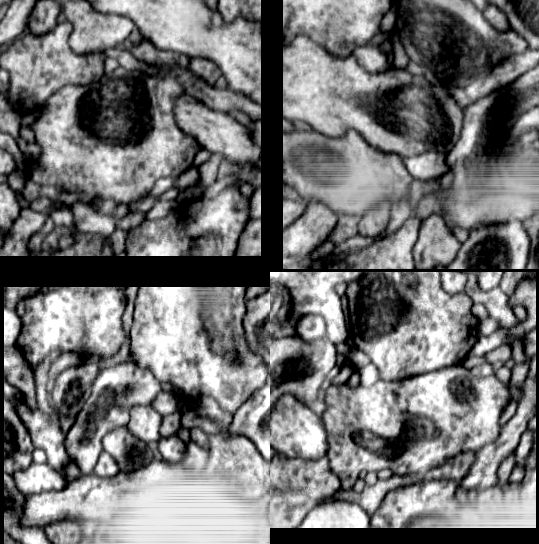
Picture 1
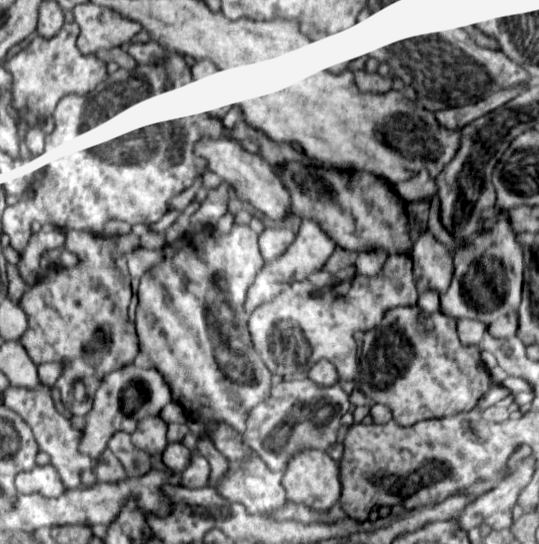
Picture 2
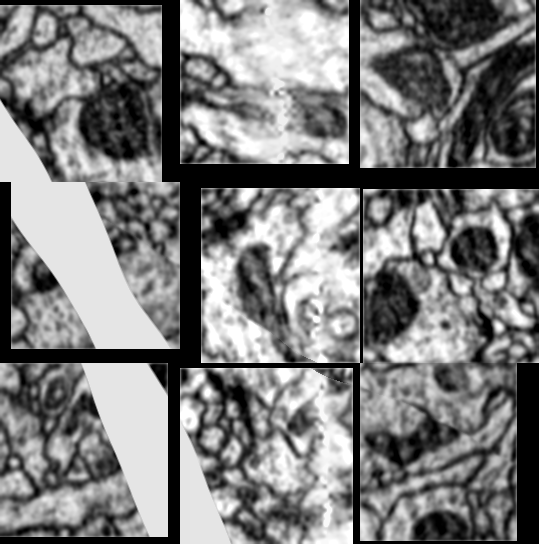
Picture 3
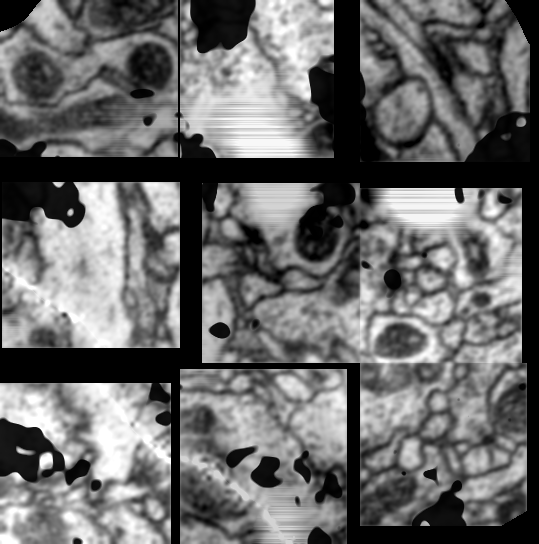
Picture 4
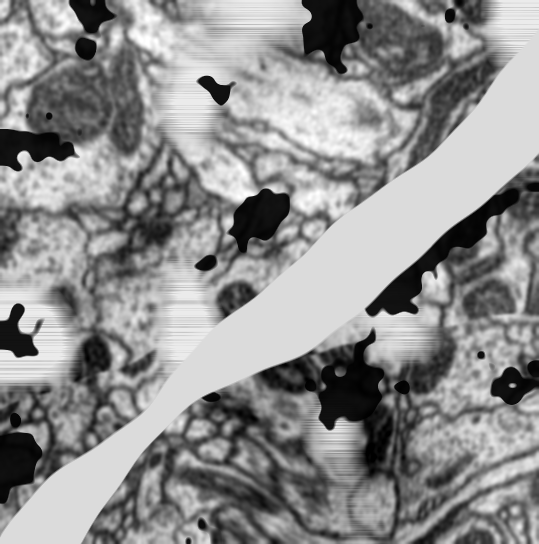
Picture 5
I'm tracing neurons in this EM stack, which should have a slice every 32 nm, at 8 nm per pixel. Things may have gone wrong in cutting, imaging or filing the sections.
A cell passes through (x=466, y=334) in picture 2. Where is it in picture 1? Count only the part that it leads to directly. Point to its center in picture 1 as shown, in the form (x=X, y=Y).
(x=454, y=281)

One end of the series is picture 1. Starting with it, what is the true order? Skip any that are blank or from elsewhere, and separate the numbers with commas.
1, 3, 2, 5, 4

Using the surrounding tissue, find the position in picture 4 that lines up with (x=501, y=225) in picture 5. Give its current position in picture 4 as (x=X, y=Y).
(x=77, y=87)

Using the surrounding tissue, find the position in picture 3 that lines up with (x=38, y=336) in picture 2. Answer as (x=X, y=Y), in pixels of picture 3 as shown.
(x=42, y=331)

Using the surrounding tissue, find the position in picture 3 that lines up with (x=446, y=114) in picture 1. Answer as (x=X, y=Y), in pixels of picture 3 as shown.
(x=446, y=75)

